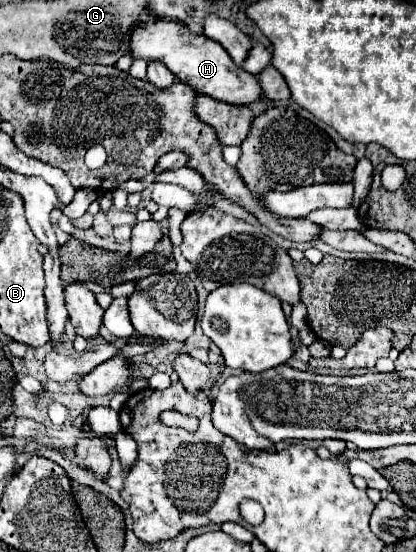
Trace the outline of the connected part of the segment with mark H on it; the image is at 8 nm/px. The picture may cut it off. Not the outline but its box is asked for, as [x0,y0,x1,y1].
[130,17,262,105]

